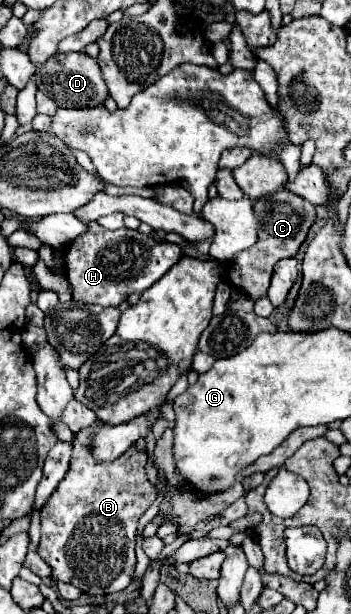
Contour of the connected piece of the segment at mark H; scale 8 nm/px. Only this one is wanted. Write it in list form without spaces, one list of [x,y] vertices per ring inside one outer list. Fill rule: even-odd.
[[[97,222],[89,226],[91,230],[73,240],[65,252],[65,276],[73,288],[75,302],[119,306],[129,294],[153,286],[181,258],[181,248],[177,244],[159,244],[137,230],[107,230]]]

